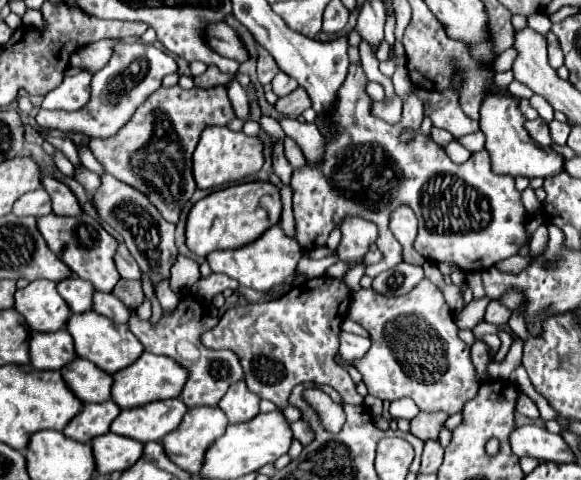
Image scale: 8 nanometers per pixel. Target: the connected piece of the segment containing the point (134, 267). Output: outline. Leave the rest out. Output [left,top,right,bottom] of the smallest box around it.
[116,244,142,280]

